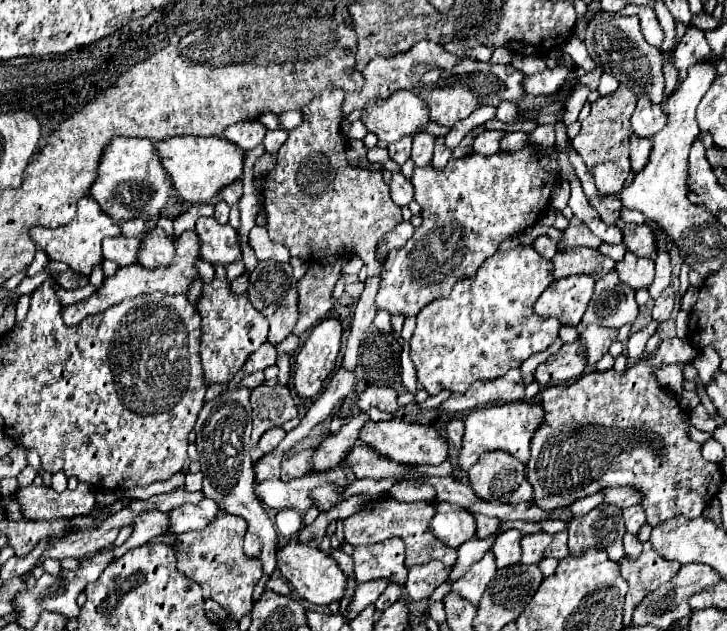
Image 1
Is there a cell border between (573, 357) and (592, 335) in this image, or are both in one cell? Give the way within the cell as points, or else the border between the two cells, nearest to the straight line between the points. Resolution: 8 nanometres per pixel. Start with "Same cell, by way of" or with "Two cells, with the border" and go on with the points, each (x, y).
Two cells, with the border (578, 340), (581, 345), (581, 350), (584, 354), (586, 366), (585, 373)

